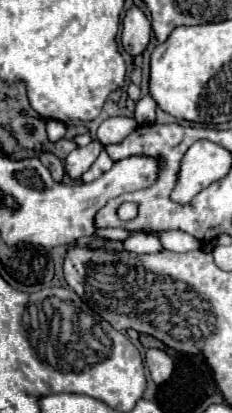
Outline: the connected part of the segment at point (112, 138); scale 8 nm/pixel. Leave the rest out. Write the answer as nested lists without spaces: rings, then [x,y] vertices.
[[[108,117],[98,127],[98,141],[102,145],[119,143],[137,127],[138,123],[133,117]]]

